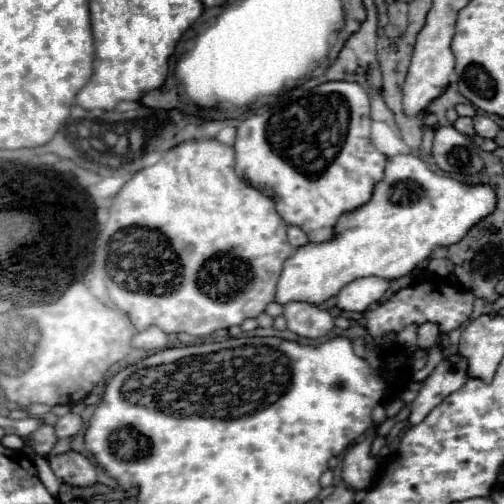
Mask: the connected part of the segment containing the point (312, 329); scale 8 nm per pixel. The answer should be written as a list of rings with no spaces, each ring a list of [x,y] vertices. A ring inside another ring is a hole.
[[[290,302],[284,306],[284,318],[288,322],[288,330],[298,334],[300,338],[316,340],[332,332],[334,318],[312,304],[304,302]]]

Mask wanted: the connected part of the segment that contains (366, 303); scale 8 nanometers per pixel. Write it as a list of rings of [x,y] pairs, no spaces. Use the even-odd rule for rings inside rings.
[[[376,276],[358,278],[340,290],[340,294],[336,296],[336,306],[348,312],[350,310],[364,312],[372,304],[380,302],[386,290],[388,290],[388,280],[384,278],[376,278]]]

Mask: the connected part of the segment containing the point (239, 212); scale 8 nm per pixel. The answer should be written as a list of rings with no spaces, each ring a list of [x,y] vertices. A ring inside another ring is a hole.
[[[216,140],[182,142],[180,146],[176,146],[176,150],[168,150],[168,154],[164,154],[162,160],[156,162],[154,166],[138,170],[124,184],[124,188],[116,194],[116,198],[112,200],[112,206],[110,206],[110,216],[108,216],[106,228],[100,234],[96,254],[98,254],[98,262],[102,264],[104,272],[116,284],[116,288],[110,290],[112,302],[130,318],[130,322],[134,324],[136,330],[146,330],[148,326],[158,326],[166,334],[186,332],[190,336],[210,336],[216,330],[238,326],[246,318],[256,318],[274,300],[274,292],[276,292],[276,284],[278,284],[278,278],[280,278],[280,272],[282,272],[282,264],[294,252],[294,248],[286,240],[286,228],[288,228],[288,224],[276,214],[274,202],[236,176],[236,172],[234,172],[234,148],[232,146],[220,144]]]

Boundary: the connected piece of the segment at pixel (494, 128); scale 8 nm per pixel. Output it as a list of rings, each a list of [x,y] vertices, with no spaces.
[[[474,116],[474,130],[478,136],[484,136],[484,138],[494,138],[498,134],[498,124],[494,120],[490,120],[488,116]]]

